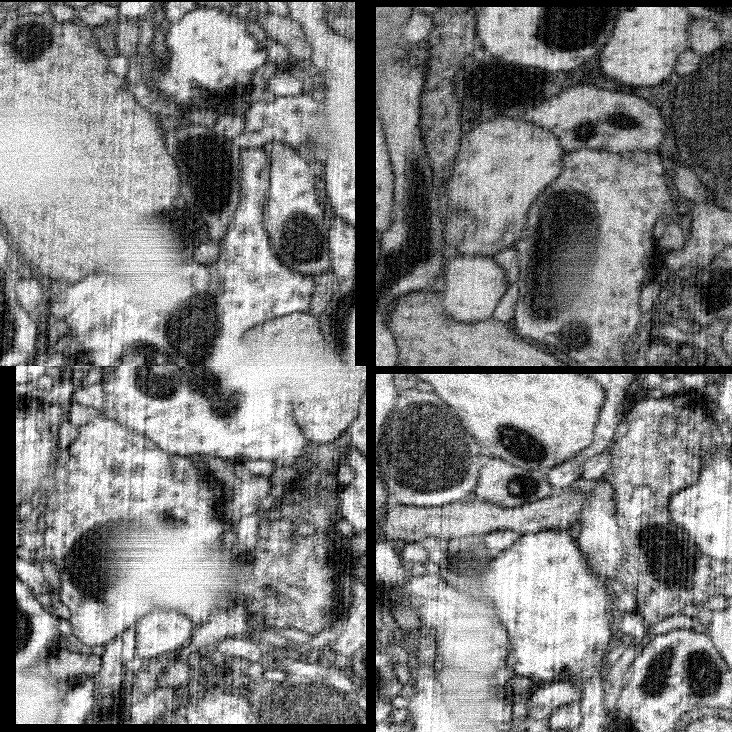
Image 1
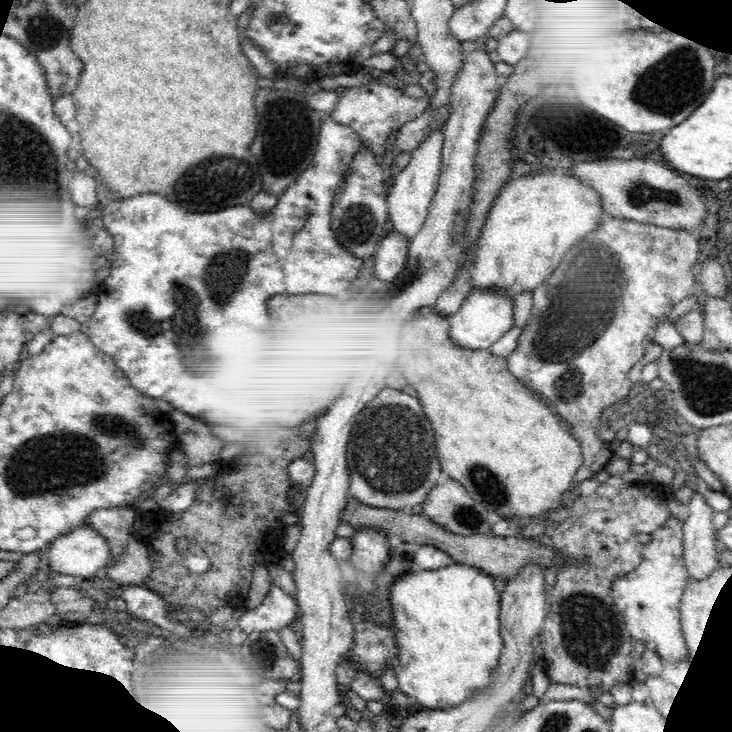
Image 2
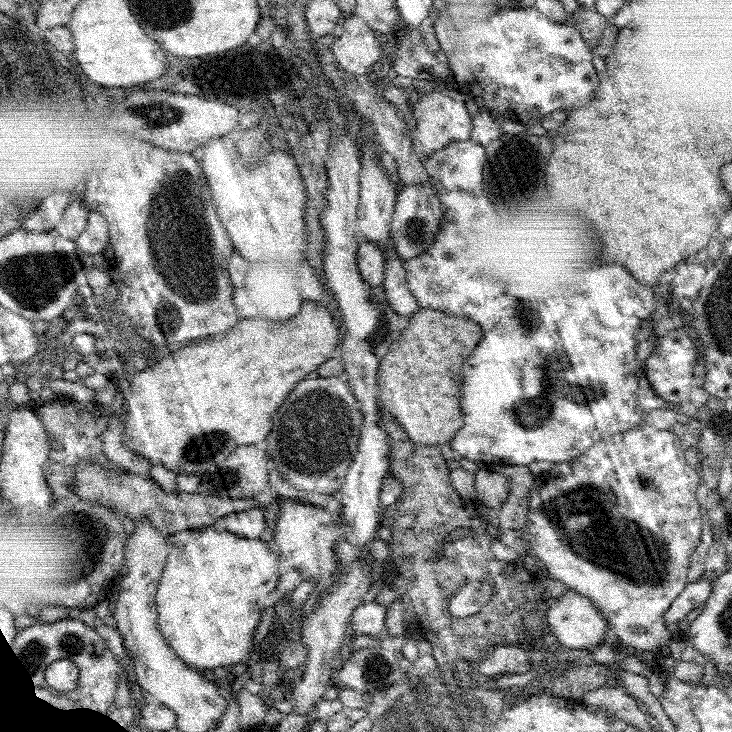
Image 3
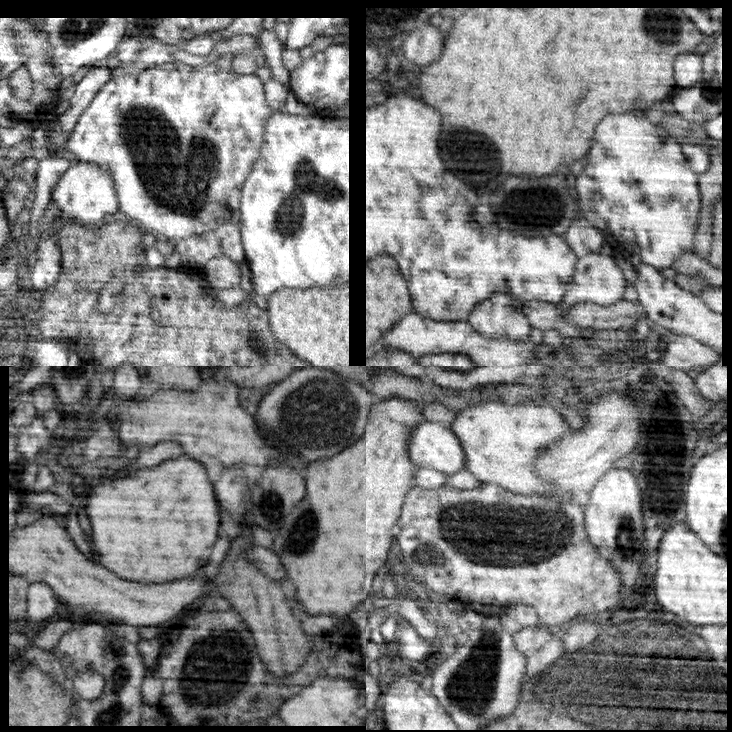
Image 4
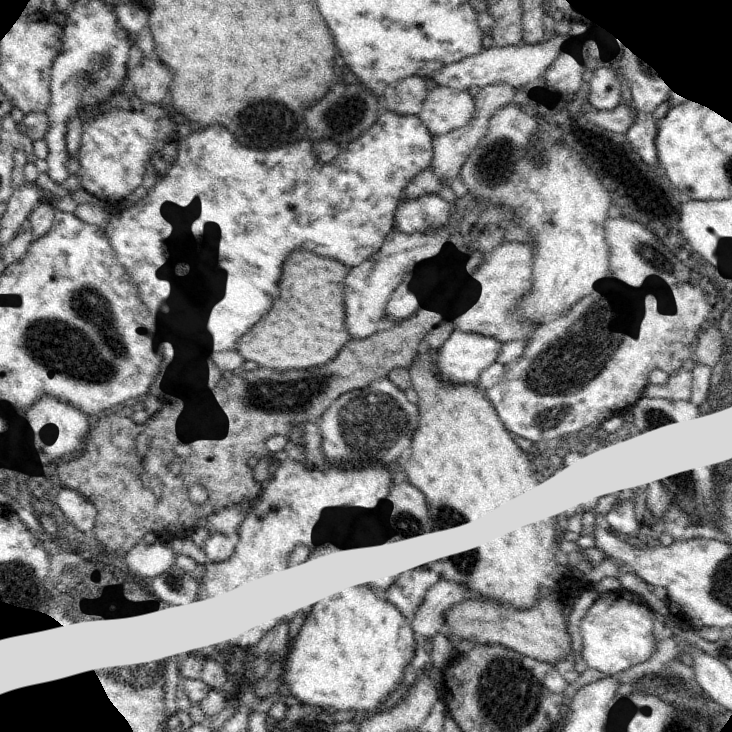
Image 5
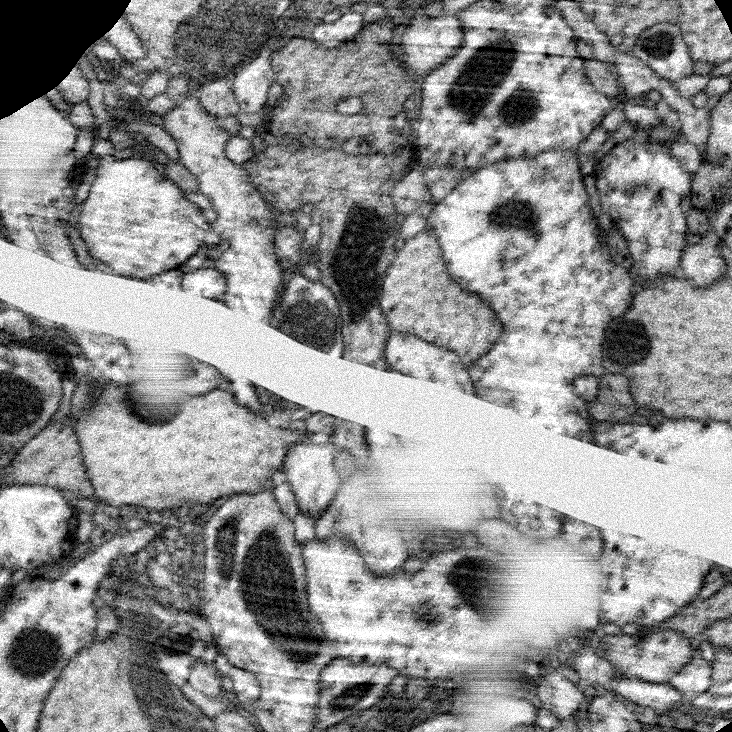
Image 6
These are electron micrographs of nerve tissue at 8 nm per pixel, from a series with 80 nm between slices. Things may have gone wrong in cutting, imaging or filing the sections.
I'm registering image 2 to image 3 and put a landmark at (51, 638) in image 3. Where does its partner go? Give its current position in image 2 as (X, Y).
(581, 722)

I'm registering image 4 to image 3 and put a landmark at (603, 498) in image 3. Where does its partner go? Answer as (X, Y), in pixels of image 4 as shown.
(199, 156)

